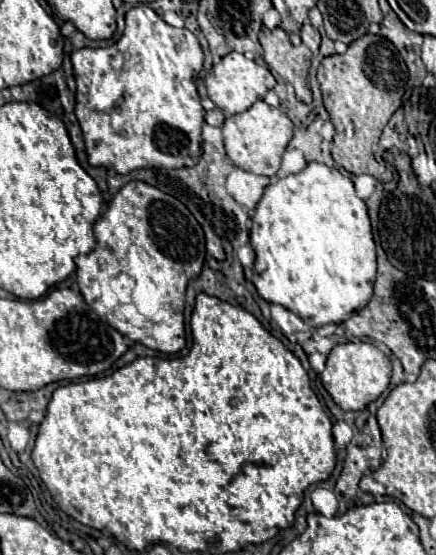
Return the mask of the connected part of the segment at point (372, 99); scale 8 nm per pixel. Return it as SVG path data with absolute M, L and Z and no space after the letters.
M366 33L364 37L352 41L344 55L330 55L322 59L318 67L318 83L324 107L336 127L332 147L336 165L344 167L352 175L368 173L382 183L392 181L392 173L374 159L372 145L380 137L392 113L400 107L406 79L408 69L404 59L382 35Z

